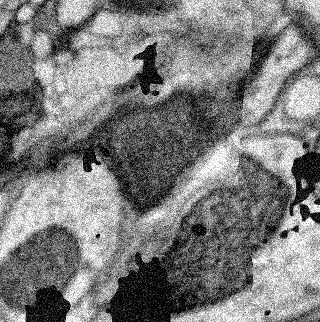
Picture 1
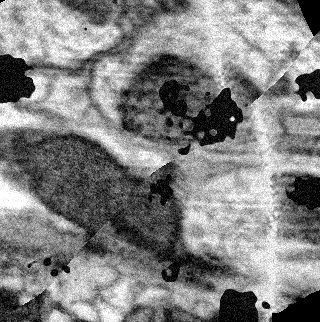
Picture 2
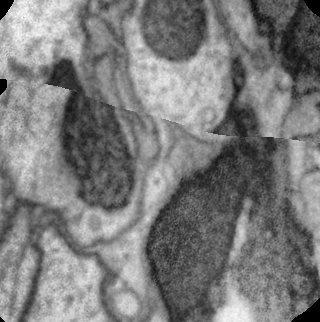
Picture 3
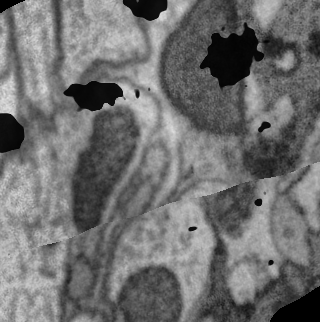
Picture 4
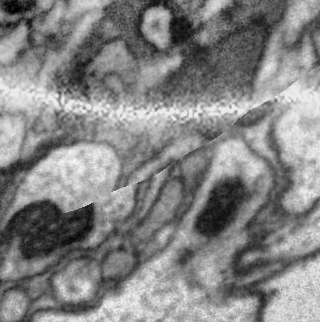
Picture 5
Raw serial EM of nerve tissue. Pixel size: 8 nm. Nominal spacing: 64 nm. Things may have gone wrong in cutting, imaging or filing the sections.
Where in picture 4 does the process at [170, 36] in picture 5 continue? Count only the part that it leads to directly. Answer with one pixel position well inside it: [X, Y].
[287, 59]

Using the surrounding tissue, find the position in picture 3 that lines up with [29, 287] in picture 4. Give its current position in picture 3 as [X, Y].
[54, 22]

